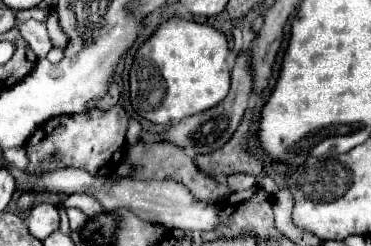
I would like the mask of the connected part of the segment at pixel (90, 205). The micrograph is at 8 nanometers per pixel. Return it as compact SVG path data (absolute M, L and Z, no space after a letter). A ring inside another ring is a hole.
M75 194L75 196L69 196L69 198L65 198L65 202L63 202L63 204L65 204L67 208L75 206L75 208L83 210L87 218L93 218L93 216L97 216L97 214L101 214L101 212L103 212L101 204L99 204L97 200L93 200L93 198L87 198L85 194L83 194L83 196L81 196L81 194Z

